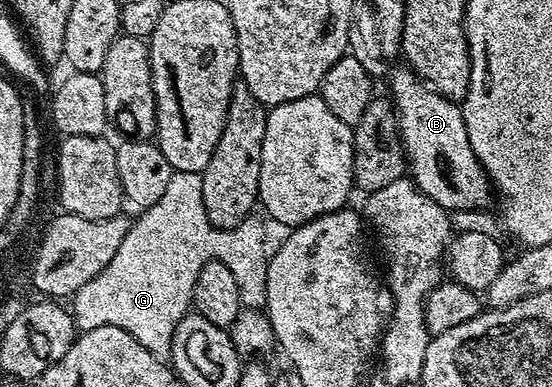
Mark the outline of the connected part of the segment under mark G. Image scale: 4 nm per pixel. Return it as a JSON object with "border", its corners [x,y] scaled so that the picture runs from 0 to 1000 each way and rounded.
{"border":[[[315,442],[303,475],[303,499],[295,499],[281,530],[261,537],[250,556],[255,558],[239,568],[230,612],[223,612],[223,633],[216,633],[208,664],[201,664],[196,685],[129,767],[129,811],[141,858],[163,855],[187,840],[208,840],[237,860],[237,871],[245,871],[245,881],[252,881],[252,891],[259,891],[274,915],[304,920],[319,840],[350,793],[353,726],[361,726],[361,705],[384,669],[400,674],[426,700],[428,721],[444,742],[449,791],[469,793],[478,786],[484,690],[527,594],[516,576],[491,561],[480,535],[460,535],[455,553],[422,594],[404,594],[375,561],[362,450]]]}

